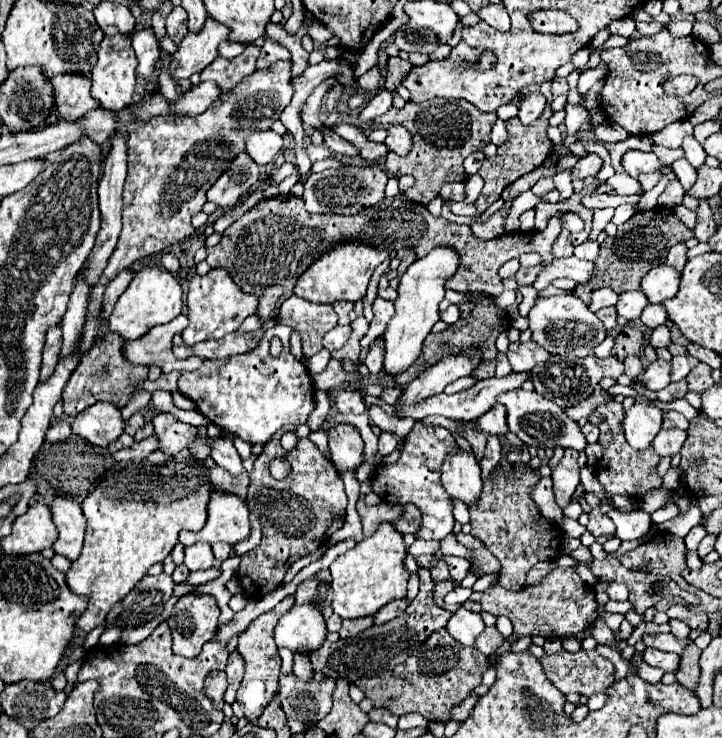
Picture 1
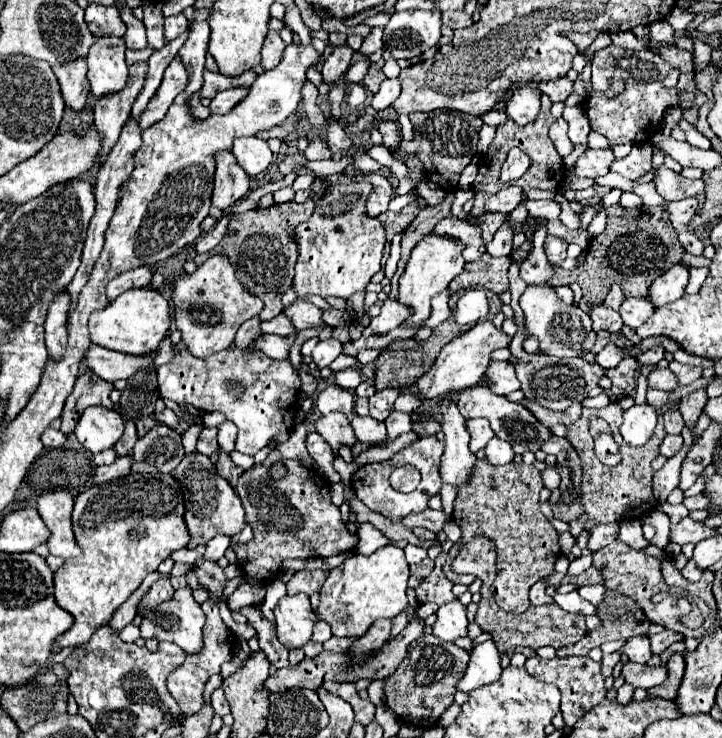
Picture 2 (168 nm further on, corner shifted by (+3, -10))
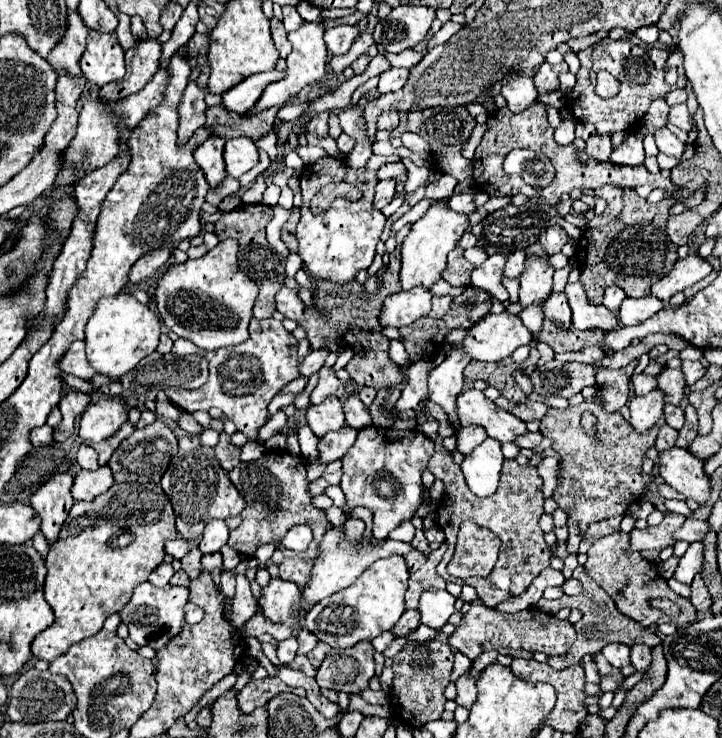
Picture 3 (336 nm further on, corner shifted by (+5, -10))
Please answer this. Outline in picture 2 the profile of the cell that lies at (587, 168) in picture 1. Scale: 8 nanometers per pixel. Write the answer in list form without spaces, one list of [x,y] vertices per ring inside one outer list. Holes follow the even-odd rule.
[[[587,148],[583,152],[583,156],[577,160],[575,164],[575,172],[579,176],[585,176],[585,178],[595,178],[595,176],[605,176],[609,172],[609,166],[611,162],[615,160],[611,148],[603,148],[603,150],[593,150],[593,148]]]

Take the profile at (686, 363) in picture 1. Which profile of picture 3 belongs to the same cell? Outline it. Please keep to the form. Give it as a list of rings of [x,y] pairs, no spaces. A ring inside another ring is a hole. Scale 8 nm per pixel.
[[[683,360],[683,362],[681,362],[681,370],[683,370],[683,376],[685,376],[687,384],[697,382],[697,380],[705,374],[705,368],[701,366],[701,362],[689,362],[689,360]]]

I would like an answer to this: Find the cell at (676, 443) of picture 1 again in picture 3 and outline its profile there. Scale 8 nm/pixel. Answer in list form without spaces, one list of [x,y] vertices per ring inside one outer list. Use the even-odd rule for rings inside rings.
[[[663,424],[661,430],[659,430],[659,436],[657,436],[657,442],[655,442],[657,452],[665,452],[667,448],[673,448],[675,440],[677,440],[677,430],[673,430],[671,426]]]

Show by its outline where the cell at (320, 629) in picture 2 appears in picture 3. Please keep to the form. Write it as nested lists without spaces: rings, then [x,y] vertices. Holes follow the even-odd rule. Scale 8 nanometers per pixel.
[[[303,628],[297,636],[297,642],[299,642],[297,654],[309,654],[317,644],[317,636],[313,636],[313,632],[307,632],[307,628]]]

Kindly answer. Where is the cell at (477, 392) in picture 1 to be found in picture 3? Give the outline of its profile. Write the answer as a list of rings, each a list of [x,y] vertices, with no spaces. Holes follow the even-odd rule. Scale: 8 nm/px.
[[[343,426],[337,432],[327,432],[321,440],[319,440],[319,460],[321,462],[333,462],[339,460],[347,454],[347,450],[353,446],[353,440],[357,440],[357,428],[351,426]]]

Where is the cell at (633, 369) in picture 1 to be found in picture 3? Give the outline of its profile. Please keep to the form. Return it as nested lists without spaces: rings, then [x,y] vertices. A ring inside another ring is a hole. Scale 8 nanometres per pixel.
[[[631,362],[623,368],[599,368],[597,370],[597,386],[601,390],[605,410],[613,412],[627,404],[629,400],[629,378],[633,376],[637,362]]]

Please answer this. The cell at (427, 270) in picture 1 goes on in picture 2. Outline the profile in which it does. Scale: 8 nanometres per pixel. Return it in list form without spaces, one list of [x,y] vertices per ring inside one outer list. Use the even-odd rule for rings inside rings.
[[[429,234],[423,240],[419,240],[417,246],[411,250],[411,258],[405,266],[405,272],[399,278],[397,298],[401,304],[413,308],[413,316],[407,320],[409,324],[421,324],[423,320],[427,320],[427,316],[431,314],[431,298],[445,290],[455,276],[459,276],[465,264],[465,258],[461,256],[463,248],[465,244],[461,240],[449,240],[439,234]]]

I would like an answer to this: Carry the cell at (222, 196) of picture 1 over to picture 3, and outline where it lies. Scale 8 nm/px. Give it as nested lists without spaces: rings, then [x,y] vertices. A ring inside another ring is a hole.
[[[213,136],[195,150],[195,160],[201,166],[201,170],[205,172],[209,186],[213,186],[213,188],[219,188],[219,184],[227,176],[225,160],[221,160],[223,146],[225,146],[225,140],[219,136]]]

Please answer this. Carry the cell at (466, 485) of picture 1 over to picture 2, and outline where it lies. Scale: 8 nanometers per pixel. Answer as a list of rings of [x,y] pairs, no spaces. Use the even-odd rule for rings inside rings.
[[[449,396],[441,400],[441,430],[445,434],[441,478],[443,482],[459,488],[459,484],[465,484],[467,476],[471,476],[471,468],[477,458],[469,452],[469,430],[457,410],[457,404]]]

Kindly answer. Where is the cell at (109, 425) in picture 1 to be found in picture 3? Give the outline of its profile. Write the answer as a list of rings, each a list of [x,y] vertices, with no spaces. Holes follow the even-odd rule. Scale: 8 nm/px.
[[[99,398],[83,412],[79,420],[79,436],[83,442],[97,444],[113,436],[123,422],[127,422],[125,406],[111,398]]]

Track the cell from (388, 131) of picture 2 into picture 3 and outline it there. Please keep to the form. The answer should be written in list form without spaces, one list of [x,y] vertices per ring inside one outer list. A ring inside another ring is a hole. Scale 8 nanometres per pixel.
[[[383,112],[377,120],[379,130],[395,130],[399,126],[399,114],[397,112]]]

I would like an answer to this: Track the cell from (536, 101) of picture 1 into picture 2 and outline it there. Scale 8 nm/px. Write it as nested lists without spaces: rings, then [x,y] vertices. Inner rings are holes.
[[[531,84],[517,86],[513,90],[513,96],[507,102],[505,112],[517,124],[529,124],[529,120],[535,120],[539,112],[539,98],[541,98],[541,92],[535,86]]]

